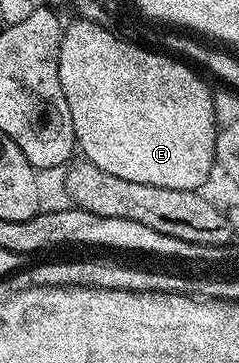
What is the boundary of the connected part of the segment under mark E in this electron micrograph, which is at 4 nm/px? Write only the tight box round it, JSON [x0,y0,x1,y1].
[58,18,220,191]

